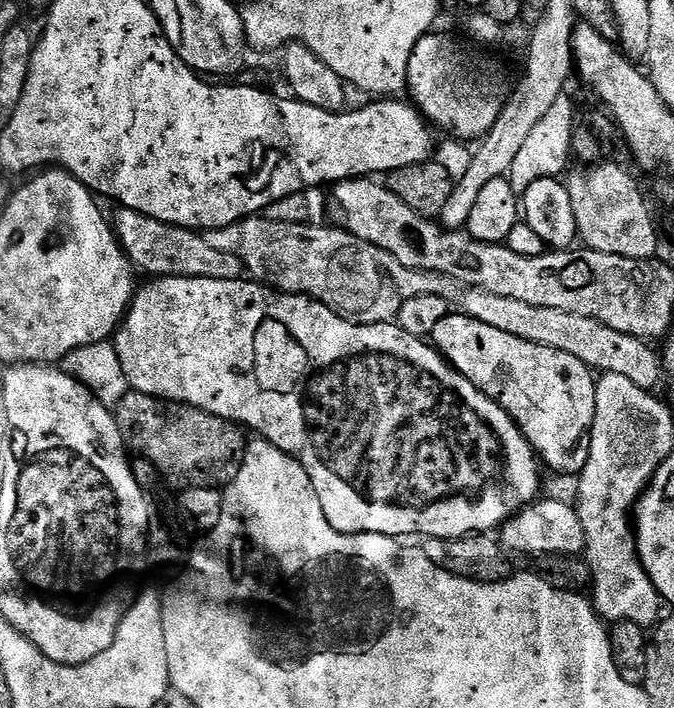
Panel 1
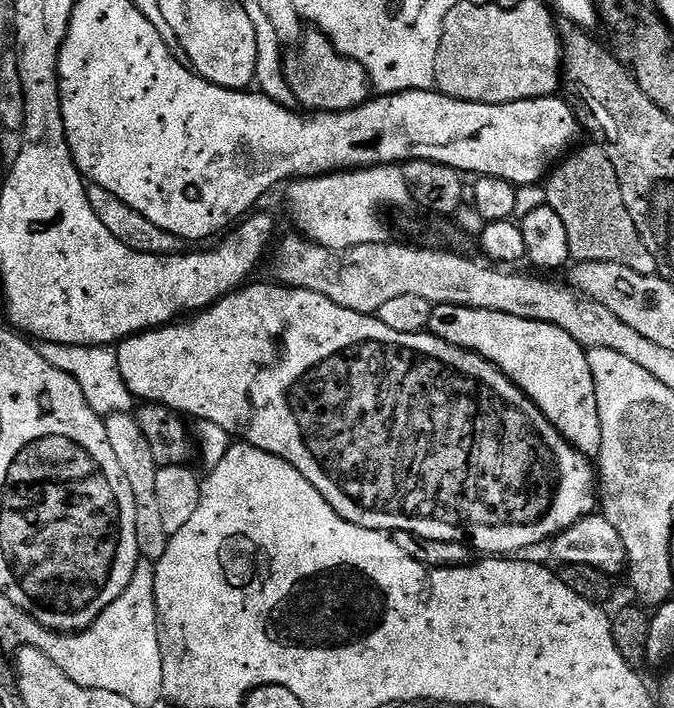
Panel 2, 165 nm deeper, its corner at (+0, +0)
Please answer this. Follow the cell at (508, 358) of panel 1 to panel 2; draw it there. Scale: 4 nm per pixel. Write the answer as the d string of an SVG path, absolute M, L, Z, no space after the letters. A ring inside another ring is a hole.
M437 304L433 307L428 323L431 335L447 344L464 348L490 362L505 378L519 388L542 410L542 414L562 434L562 438L574 450L589 458L599 457L602 450L602 422L598 422L598 394L594 390L594 374L590 374L588 353L566 330L550 326L546 322L534 322L526 318L514 318L514 314L502 314L494 310L482 310L470 306Z

